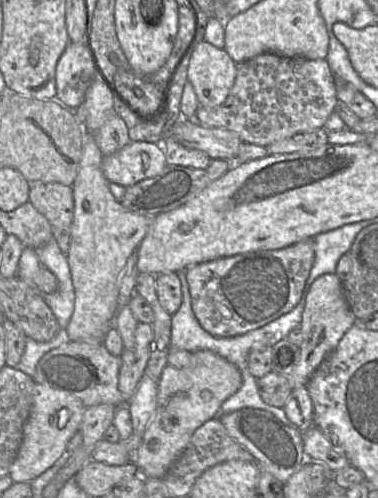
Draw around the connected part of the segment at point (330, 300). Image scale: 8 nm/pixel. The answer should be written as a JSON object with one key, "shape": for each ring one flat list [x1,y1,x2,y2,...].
{"shape":[[323,274,315,279,307,295,301,320,303,342,300,359,287,377,291,388,307,386,311,376,324,359,336,348,344,334,352,327,355,316,347,304,343,282,334,274]]}

